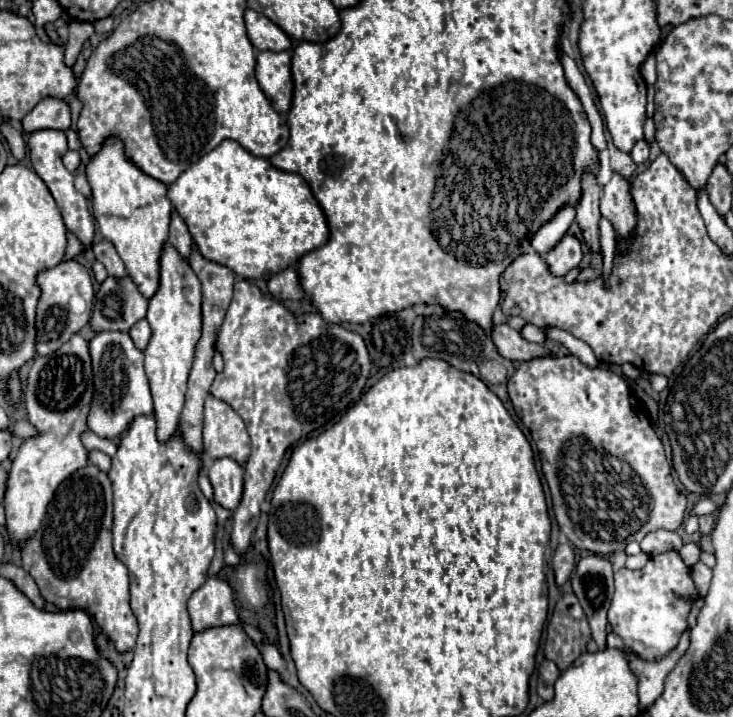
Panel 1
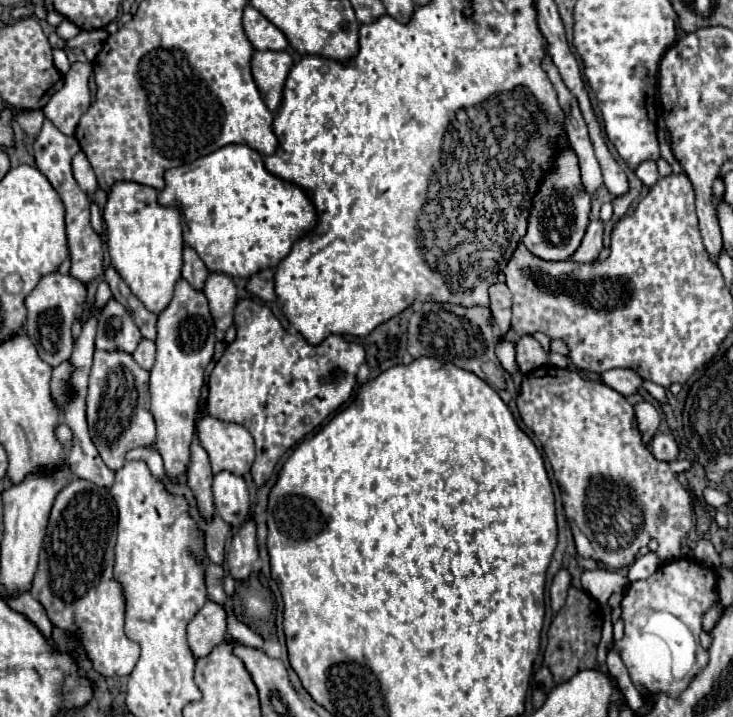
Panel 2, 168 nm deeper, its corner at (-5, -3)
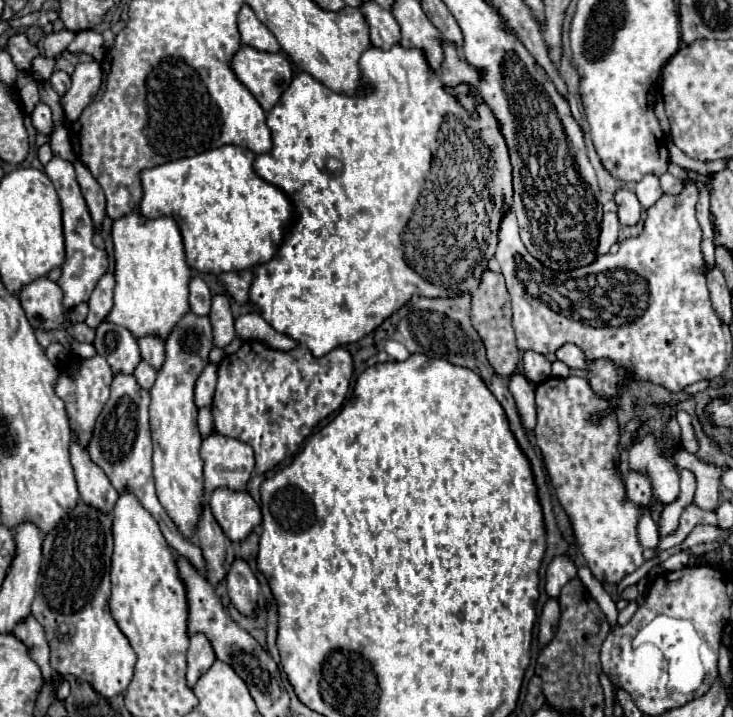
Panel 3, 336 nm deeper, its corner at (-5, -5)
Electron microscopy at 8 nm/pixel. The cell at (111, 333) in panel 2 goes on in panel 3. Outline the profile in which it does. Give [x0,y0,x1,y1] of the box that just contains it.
[93,322,141,374]

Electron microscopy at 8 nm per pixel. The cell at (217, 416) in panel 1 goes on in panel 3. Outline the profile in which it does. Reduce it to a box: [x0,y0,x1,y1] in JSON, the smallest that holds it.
[201,432,253,494]

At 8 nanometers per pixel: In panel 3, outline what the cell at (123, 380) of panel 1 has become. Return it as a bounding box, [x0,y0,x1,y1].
[89,374,205,574]

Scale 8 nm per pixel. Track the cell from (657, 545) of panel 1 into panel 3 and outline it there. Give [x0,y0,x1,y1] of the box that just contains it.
[637,506,659,548]

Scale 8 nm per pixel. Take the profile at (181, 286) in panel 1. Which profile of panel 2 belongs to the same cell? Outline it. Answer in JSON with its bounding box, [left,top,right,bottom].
[149,278,215,480]

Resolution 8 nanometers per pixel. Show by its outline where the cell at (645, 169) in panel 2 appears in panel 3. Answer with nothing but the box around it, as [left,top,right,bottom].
[635,176,663,210]

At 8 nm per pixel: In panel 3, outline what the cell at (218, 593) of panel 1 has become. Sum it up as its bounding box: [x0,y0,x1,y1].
[187,634,215,688]

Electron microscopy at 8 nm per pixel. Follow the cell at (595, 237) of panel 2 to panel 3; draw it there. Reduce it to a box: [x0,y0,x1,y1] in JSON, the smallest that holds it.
[597,212,619,254]

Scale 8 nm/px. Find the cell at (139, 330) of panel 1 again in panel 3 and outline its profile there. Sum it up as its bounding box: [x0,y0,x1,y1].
[133,360,157,390]

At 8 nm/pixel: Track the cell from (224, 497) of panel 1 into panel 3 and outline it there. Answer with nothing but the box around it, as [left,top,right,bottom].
[209,488,261,542]

